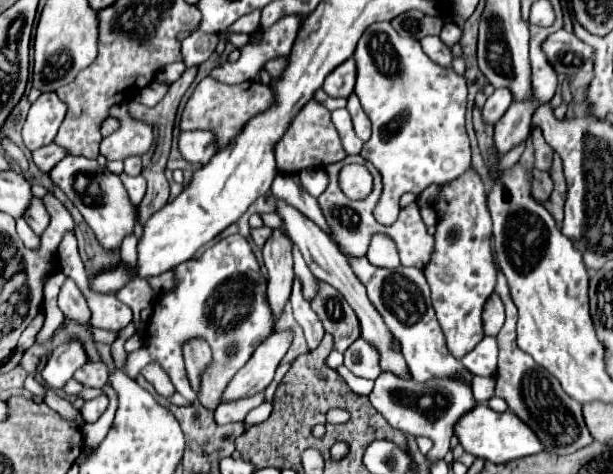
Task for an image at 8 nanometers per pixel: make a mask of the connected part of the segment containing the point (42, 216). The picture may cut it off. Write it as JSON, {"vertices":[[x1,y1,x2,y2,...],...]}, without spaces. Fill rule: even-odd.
{"vertices":[[36,197,32,199,30,211,26,211,24,219,26,219,26,223,30,225,30,229,32,229,34,233,38,233,38,235,44,233,44,229,48,227,48,221,50,221,50,219,48,219,48,211,46,211,42,199,36,199]]}

